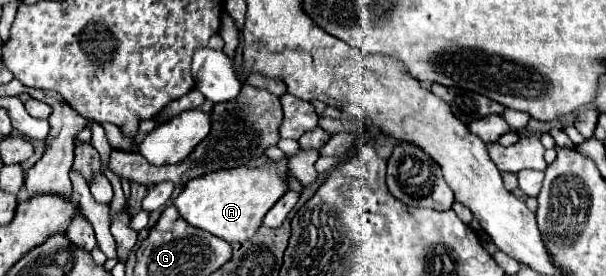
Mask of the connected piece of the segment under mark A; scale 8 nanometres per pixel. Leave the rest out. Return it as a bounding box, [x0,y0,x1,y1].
[174,158,290,242]

